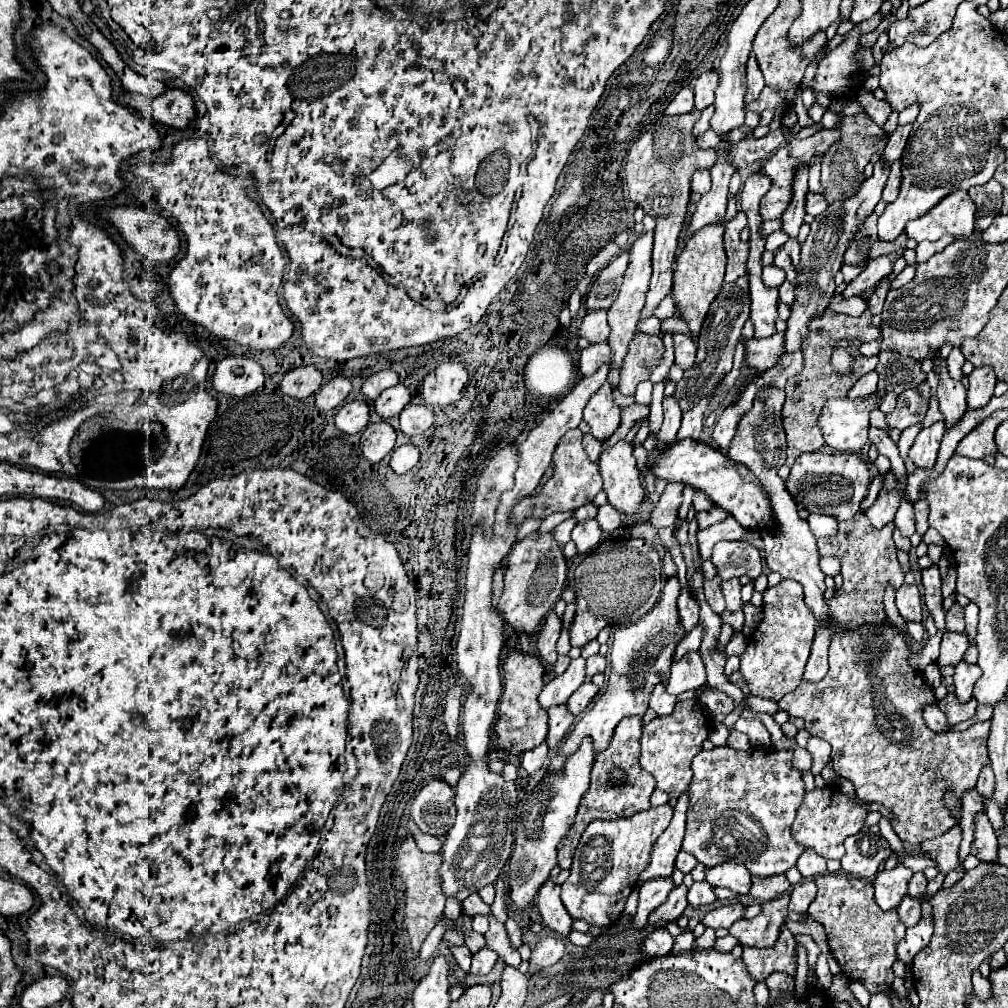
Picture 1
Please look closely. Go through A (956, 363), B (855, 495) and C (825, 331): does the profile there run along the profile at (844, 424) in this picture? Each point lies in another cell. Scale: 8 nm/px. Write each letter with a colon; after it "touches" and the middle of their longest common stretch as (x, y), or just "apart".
A: apart
B: touches (849, 451)
C: touches (820, 412)

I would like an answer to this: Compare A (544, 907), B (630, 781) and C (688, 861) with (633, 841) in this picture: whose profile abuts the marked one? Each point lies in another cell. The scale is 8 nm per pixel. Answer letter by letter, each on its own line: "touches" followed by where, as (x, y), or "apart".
A: touches (563, 904)
B: touches (602, 819)
C: apart

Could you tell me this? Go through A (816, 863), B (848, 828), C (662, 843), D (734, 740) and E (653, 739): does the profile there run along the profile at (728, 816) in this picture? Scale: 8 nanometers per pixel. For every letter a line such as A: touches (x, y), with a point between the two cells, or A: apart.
A: touches (799, 856)
B: touches (793, 822)
C: touches (686, 820)
D: touches (737, 749)
E: touches (692, 770)

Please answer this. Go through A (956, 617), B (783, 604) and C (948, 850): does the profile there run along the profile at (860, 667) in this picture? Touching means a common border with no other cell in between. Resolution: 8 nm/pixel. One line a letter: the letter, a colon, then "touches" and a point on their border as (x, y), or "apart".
A: apart
B: touches (791, 691)
C: touches (939, 835)

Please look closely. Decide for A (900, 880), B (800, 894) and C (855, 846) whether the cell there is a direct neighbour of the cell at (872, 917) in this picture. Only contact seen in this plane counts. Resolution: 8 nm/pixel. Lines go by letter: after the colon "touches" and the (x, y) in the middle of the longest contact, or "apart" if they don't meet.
A: touches (875, 899)
B: touches (815, 897)
C: touches (856, 877)

